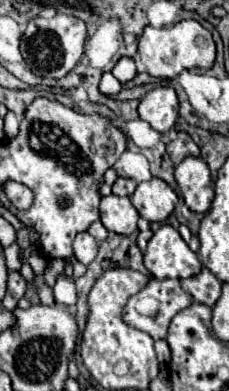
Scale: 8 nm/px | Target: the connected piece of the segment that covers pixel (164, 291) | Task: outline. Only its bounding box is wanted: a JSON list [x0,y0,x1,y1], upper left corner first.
[122,279,192,339]

